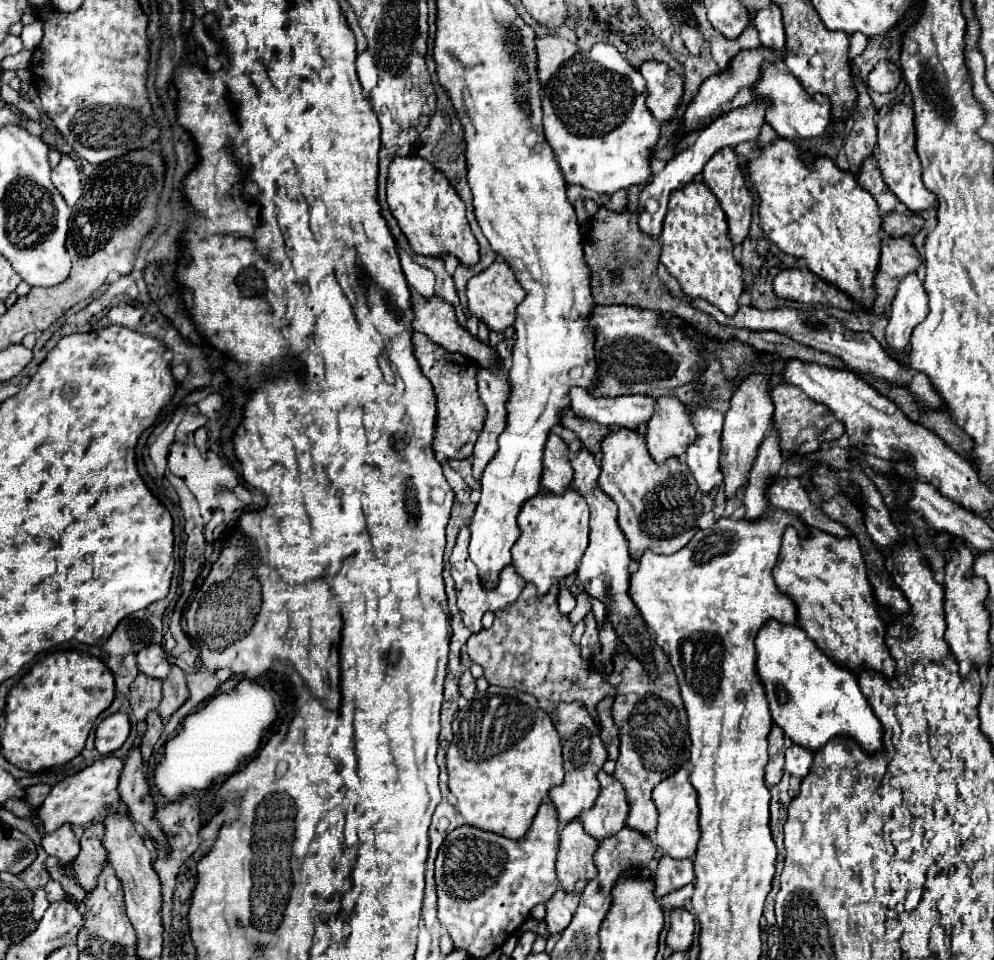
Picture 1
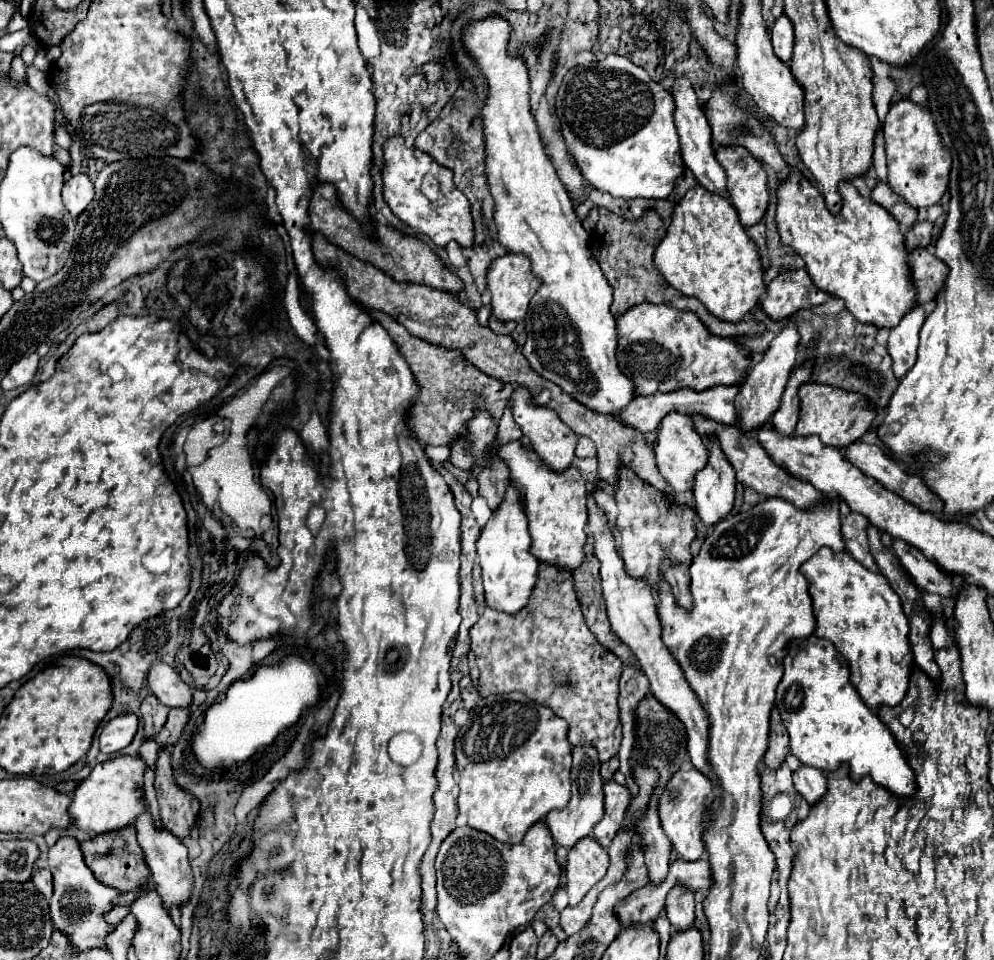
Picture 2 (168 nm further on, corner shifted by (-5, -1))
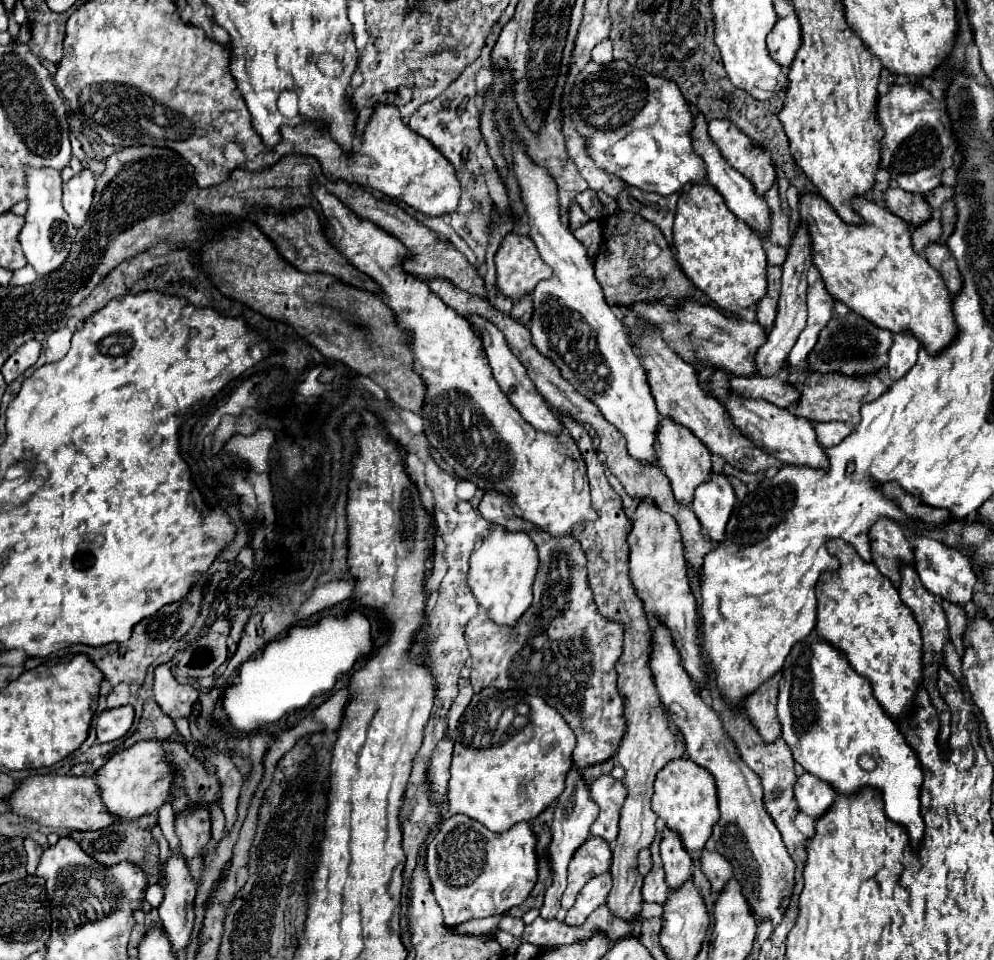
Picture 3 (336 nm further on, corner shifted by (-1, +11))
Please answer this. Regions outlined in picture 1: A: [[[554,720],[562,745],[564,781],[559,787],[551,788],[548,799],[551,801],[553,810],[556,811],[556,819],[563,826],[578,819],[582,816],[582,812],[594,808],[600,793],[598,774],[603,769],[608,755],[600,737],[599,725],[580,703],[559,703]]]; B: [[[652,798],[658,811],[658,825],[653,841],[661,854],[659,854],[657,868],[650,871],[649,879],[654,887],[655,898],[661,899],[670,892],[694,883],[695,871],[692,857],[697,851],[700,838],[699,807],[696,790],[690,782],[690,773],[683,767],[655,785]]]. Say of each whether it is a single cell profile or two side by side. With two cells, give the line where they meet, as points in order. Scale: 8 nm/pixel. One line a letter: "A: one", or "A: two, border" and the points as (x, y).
A: one
B: two, border (661, 853), (666, 853), (675, 858), (691, 858)

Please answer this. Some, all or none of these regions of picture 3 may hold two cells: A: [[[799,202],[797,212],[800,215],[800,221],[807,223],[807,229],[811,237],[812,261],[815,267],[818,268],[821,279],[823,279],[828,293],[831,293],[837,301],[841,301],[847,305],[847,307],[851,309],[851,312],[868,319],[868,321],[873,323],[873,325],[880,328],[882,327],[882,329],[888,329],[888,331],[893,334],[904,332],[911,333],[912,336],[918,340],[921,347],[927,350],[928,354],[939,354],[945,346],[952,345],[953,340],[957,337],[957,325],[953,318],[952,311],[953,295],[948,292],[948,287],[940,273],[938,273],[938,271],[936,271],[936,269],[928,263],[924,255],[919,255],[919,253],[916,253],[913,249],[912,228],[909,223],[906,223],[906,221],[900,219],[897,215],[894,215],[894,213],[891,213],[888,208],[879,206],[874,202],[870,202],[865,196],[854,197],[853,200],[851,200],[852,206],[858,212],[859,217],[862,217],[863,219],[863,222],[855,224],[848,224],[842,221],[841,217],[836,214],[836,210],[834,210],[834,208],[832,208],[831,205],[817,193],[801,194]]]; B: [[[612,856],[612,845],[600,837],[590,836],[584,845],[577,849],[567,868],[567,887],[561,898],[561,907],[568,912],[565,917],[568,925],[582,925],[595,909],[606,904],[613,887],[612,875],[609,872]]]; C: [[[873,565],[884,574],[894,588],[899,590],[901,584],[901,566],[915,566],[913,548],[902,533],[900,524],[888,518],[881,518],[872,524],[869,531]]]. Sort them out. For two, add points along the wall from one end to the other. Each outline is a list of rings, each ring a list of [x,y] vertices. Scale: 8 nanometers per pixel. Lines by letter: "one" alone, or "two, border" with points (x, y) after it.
A: one
B: two, border (608, 872), (606, 871), (594, 876), (577, 893), (572, 906), (567, 910)
C: one

